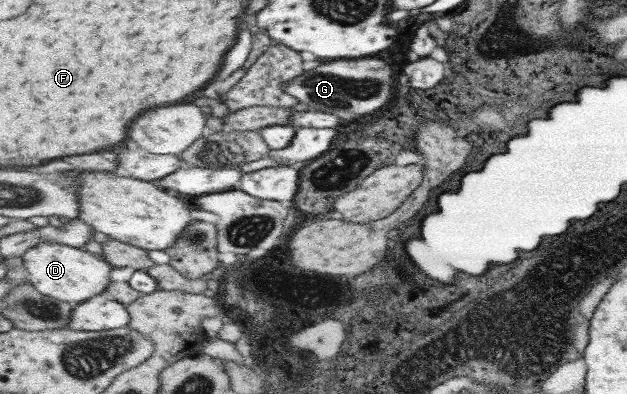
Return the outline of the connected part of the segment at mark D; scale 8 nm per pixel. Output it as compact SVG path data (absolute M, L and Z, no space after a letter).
M41 242L22 255L23 267L27 270L29 281L45 295L66 301L74 307L95 296L105 293L113 282L115 267L103 255L67 245L66 243Z

